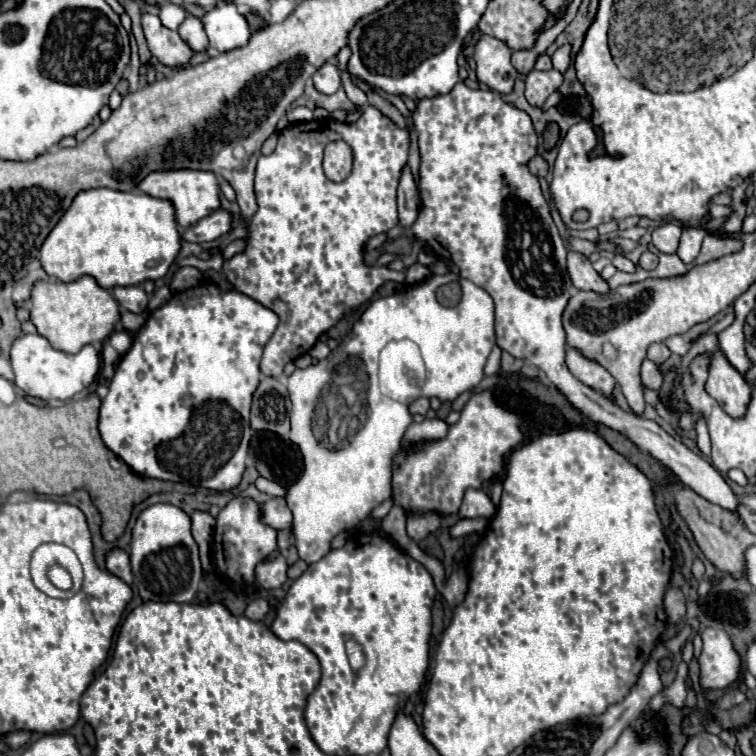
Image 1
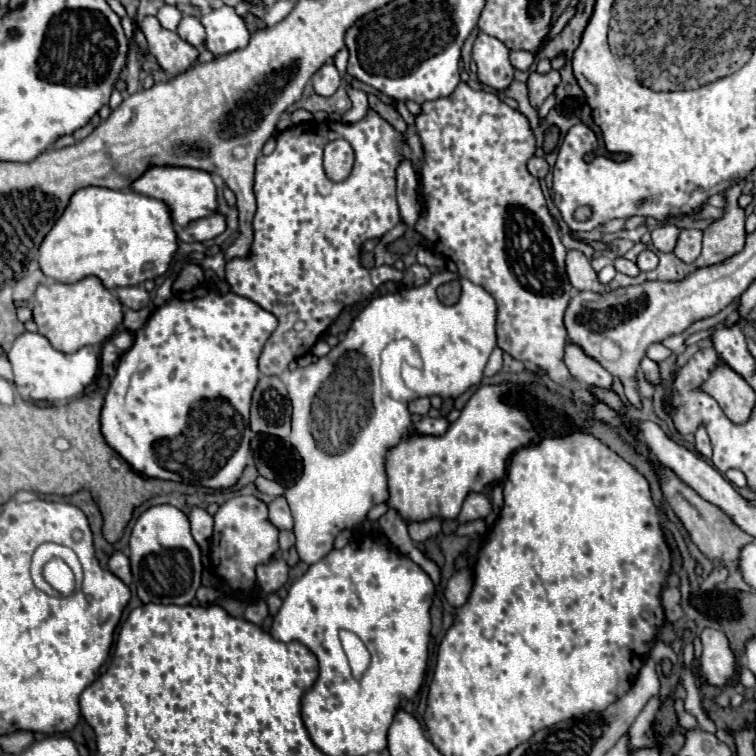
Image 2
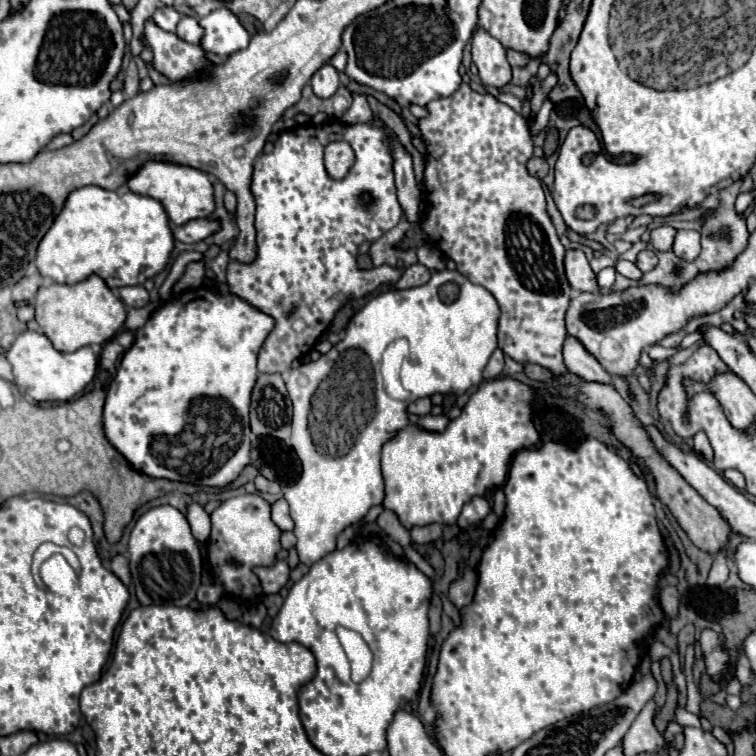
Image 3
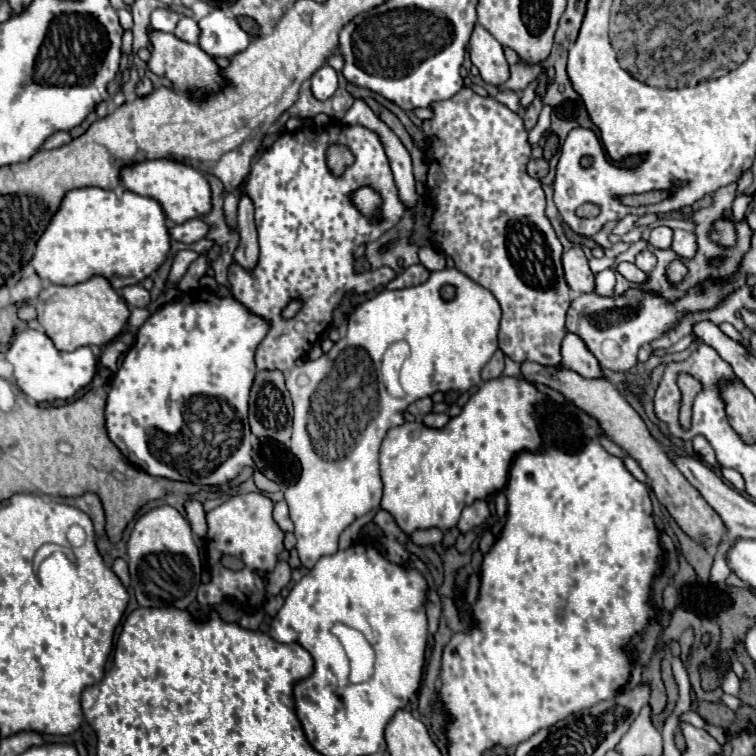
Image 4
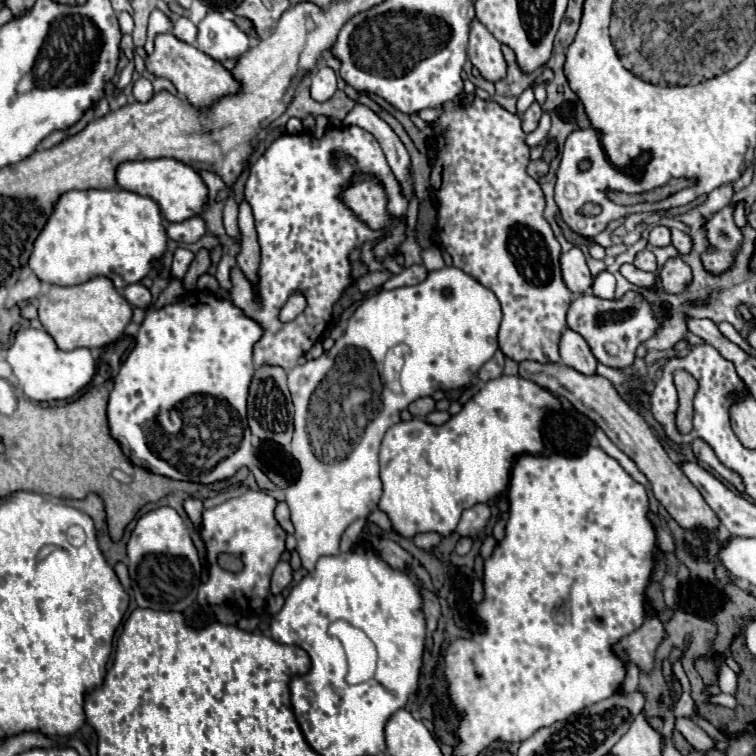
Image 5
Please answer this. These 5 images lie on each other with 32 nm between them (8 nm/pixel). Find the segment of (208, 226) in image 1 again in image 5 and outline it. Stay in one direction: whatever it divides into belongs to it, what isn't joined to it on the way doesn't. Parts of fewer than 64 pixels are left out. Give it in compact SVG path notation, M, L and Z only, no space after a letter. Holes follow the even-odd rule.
M192 216L184 222L172 222L166 226L166 234L176 242L198 242L206 234L206 222L202 216Z

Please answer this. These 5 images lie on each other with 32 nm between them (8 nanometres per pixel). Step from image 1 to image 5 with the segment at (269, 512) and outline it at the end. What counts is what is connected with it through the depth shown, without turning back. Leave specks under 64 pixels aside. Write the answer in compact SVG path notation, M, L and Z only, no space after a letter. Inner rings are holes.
M280 502L280 504L276 506L276 520L278 520L278 524L280 524L288 534L294 534L294 526L292 526L292 522L290 522L290 508L288 508L286 502Z

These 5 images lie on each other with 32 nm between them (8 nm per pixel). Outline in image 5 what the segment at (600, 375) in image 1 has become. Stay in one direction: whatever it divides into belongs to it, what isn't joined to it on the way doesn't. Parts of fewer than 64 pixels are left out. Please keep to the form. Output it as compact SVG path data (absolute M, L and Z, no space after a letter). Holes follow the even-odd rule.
M566 328L560 336L558 346L560 346L560 362L562 364L566 364L582 374L594 374L596 358L590 352L590 346L586 344L586 340L578 332Z

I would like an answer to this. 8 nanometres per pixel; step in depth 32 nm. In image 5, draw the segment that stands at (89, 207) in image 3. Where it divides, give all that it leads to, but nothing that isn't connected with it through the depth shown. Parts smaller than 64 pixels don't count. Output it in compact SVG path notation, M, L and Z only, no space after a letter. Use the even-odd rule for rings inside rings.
M80 190L66 192L54 204L54 210L44 224L42 232L34 240L34 248L28 266L38 276L38 280L56 286L76 286L88 282L96 276L106 276L114 282L116 290L124 290L128 284L140 282L152 270L152 262L160 260L166 250L168 236L164 232L162 214L158 204L148 198L128 190Z

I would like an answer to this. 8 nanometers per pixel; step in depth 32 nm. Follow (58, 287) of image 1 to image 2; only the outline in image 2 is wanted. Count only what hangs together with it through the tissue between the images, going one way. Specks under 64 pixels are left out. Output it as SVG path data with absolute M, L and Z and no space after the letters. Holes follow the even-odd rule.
M88 276L76 284L40 284L36 288L32 310L38 332L44 334L60 352L76 352L82 346L102 344L112 338L124 320L120 300L110 290L106 290L96 276Z

